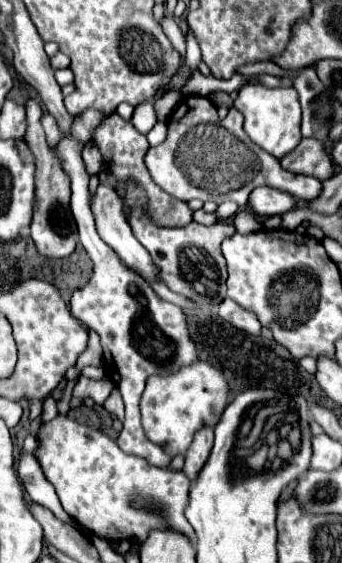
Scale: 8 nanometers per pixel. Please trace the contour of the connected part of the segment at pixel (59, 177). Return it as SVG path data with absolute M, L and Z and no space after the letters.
M29 99L25 103L25 111L27 111L27 123L29 129L25 133L25 143L29 145L29 149L35 155L35 165L37 165L37 191L35 191L35 207L33 207L33 221L31 221L31 239L37 245L37 251L45 257L51 259L61 259L61 257L69 257L75 247L77 247L77 225L73 221L71 209L69 209L69 177L67 173L61 169L59 157L55 151L49 149L47 141L45 141L45 133L41 129L41 105L33 99Z

